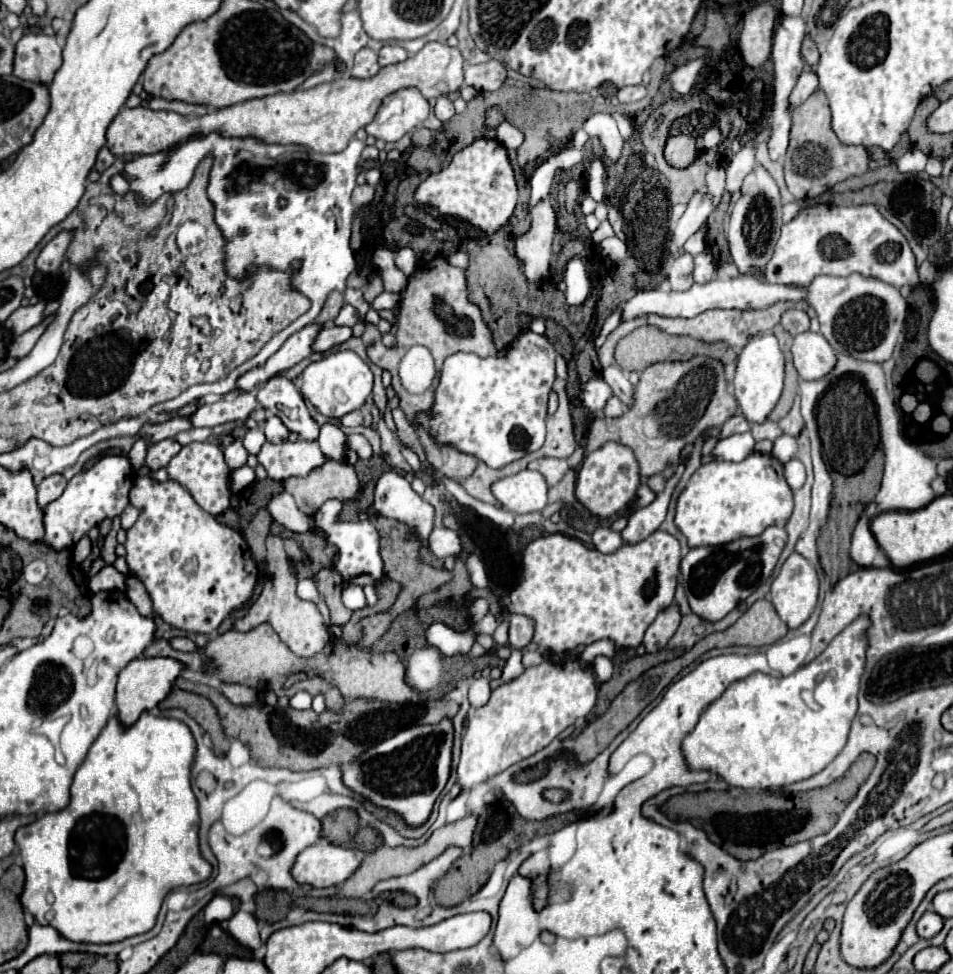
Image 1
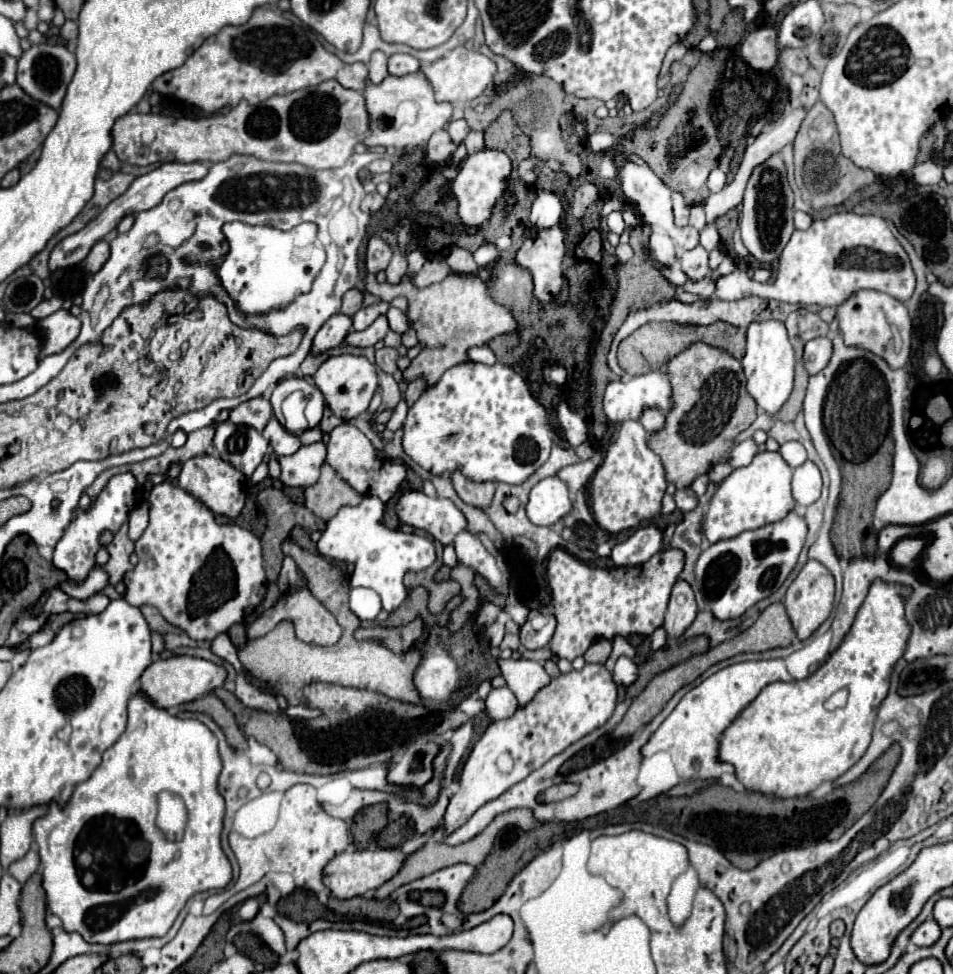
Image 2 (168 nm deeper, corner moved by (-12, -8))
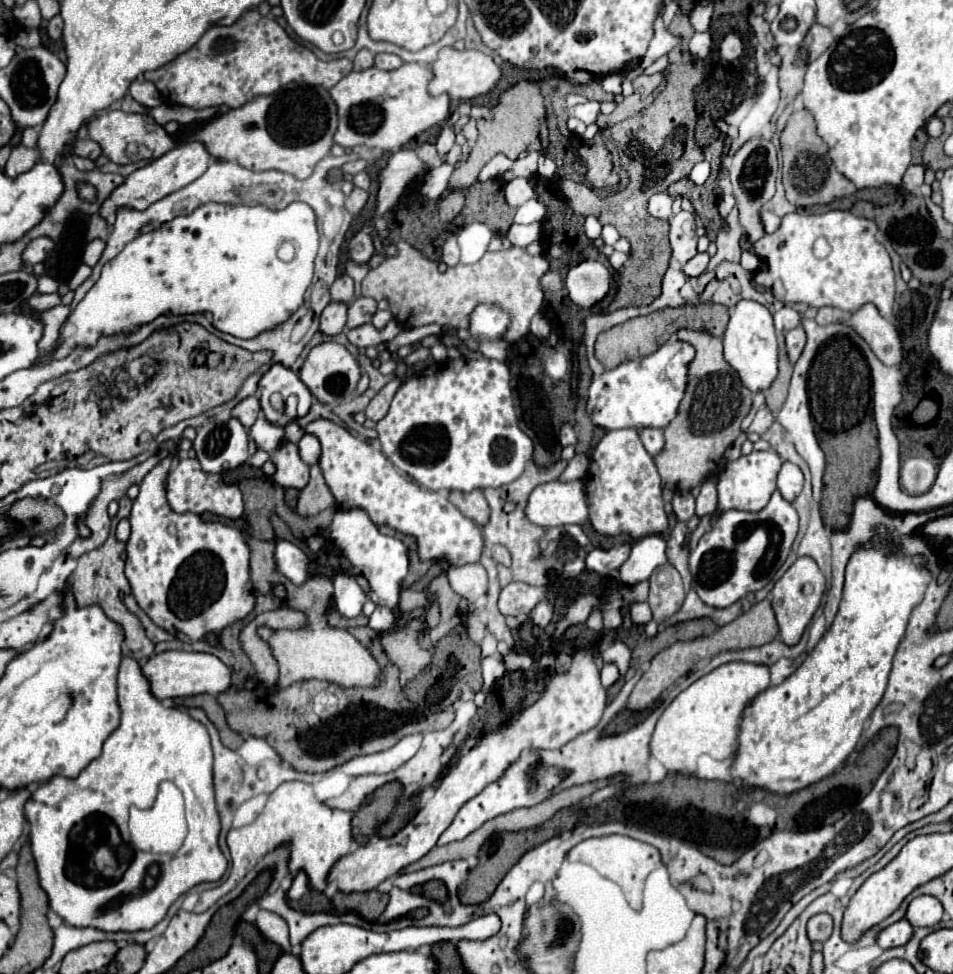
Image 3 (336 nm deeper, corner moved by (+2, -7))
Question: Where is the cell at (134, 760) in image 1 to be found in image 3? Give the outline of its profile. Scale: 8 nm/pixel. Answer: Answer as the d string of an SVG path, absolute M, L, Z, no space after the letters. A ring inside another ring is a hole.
M129 655L123 657L119 667L117 693L121 705L121 723L103 743L103 753L97 759L93 759L79 773L79 777L67 779L55 775L47 783L43 783L25 803L25 815L31 823L31 833L29 833L31 851L37 861L41 887L49 895L49 909L59 913L73 927L95 927L101 931L141 931L141 929L153 929L167 915L167 909L175 903L175 899L187 893L197 883L219 881L227 871L227 859L219 849L221 823L213 791L213 751L205 725L193 719L191 715L179 711L177 707L165 707L159 699L155 699L149 681L141 671L139 661ZM169 781L173 781L181 791L177 791L177 787ZM135 783L139 783L139 791L141 789L157 791L159 787L159 795L153 807L149 809L131 807L131 789L135 787ZM127 817L129 817L129 829L127 829ZM187 825L189 825L189 835L187 835ZM129 831L131 831L131 841L129 841ZM105 835L119 835L119 841L115 837L113 841L109 841ZM105 843L113 843L115 855L121 863L121 867L117 867L111 875L99 873L91 859L93 853ZM125 847L127 853L123 851ZM177 847L181 849L177 851ZM155 853L165 853L165 855L155 855Z

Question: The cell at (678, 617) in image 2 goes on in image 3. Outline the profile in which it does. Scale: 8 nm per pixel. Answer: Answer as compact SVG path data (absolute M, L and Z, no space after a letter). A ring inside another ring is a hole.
M665 563L653 571L653 575L649 577L649 583L651 583L651 589L649 589L647 603L651 605L653 619L661 623L681 607L685 599L683 581L679 571L671 563Z

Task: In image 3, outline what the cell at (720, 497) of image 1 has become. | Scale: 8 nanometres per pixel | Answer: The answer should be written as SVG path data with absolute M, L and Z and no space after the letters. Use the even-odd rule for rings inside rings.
M769 449L769 451L753 451L751 455L743 455L731 463L727 463L727 467L721 471L719 475L719 509L739 509L739 511L761 511L761 507L765 507L765 503L769 501L771 493L777 489L775 481L777 481L777 473L781 469L781 457Z

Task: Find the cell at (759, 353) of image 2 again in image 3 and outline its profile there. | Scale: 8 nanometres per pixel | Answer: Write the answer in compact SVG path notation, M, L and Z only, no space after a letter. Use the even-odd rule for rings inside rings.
M741 299L729 319L727 331L725 331L725 361L739 373L745 387L751 391L763 391L767 389L778 374L778 345L785 335L776 335L773 317L769 309L757 301Z

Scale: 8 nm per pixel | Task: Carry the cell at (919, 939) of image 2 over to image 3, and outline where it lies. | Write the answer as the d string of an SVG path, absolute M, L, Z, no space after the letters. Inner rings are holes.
M901 919L877 933L877 945L881 949L899 947L899 945L905 945L911 939L911 935L913 935L913 927L909 925L907 919Z

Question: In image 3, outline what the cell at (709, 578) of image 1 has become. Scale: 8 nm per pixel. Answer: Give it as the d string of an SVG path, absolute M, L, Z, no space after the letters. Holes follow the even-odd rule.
M717 480L705 481L699 497L696 497L696 515L717 513L717 517L711 531L705 533L699 539L699 545L691 551L689 567L697 595L711 607L727 607L747 593L759 591L775 577L795 541L799 515L793 503L785 501L779 491L771 495L761 511L719 511L716 484Z

